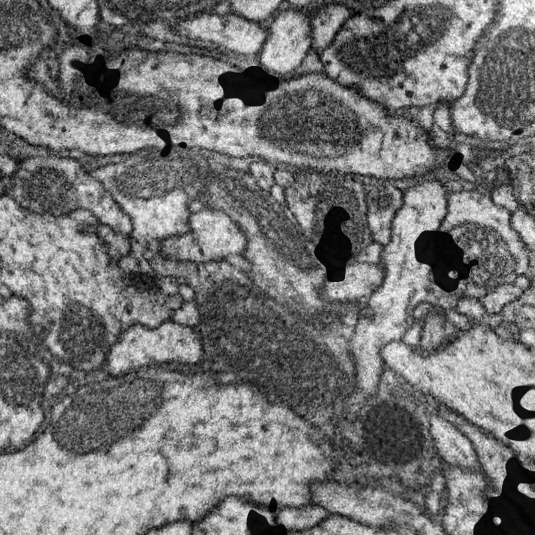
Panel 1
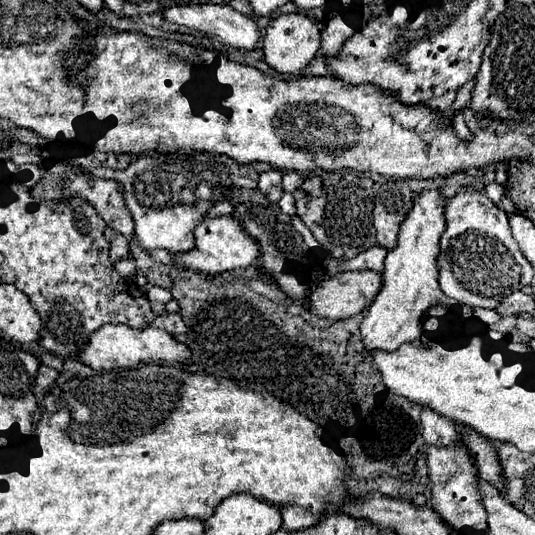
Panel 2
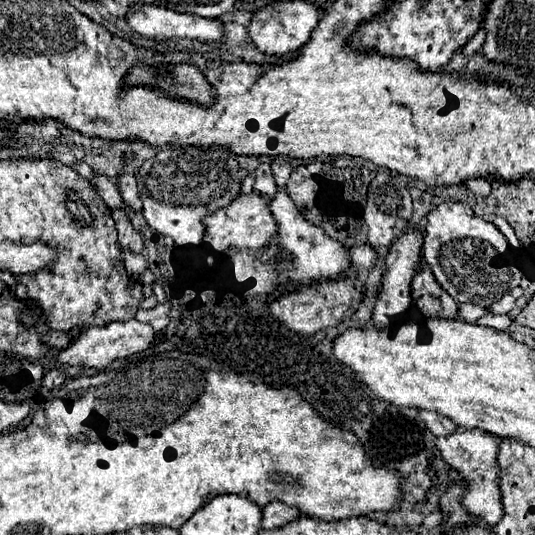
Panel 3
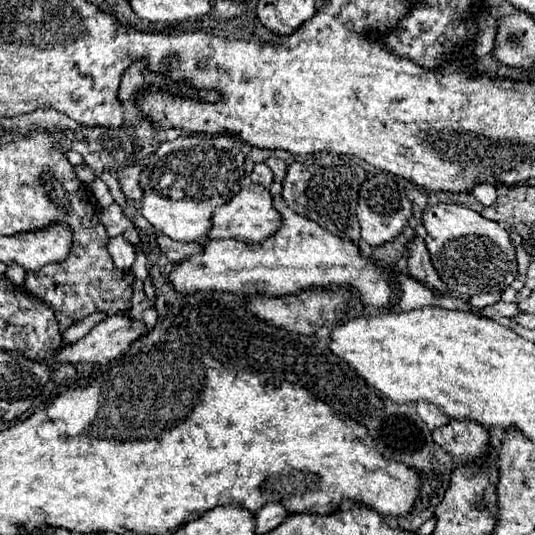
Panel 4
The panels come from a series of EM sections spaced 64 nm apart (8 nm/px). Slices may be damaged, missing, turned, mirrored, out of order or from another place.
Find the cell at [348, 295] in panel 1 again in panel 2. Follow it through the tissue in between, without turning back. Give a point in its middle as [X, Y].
[345, 295]

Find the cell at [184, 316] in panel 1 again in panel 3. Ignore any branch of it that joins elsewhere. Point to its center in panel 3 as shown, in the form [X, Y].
[159, 317]

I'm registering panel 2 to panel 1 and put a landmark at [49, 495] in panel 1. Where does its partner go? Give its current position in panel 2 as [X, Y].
[58, 486]

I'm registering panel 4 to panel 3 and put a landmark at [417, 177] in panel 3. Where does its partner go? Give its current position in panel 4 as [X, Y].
[417, 179]

